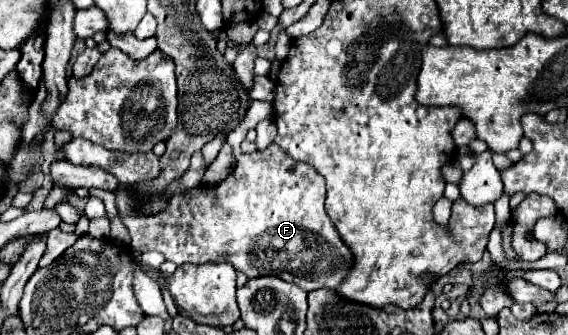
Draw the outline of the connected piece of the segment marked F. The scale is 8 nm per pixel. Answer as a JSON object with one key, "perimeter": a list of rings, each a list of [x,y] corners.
{"perimeter":[[[252,102],[242,126],[228,134],[238,164],[216,188],[200,186],[188,194],[176,194],[170,198],[166,210],[154,216],[122,218],[132,236],[132,250],[162,252],[166,260],[178,266],[186,262],[230,262],[248,278],[278,276],[298,284],[306,292],[338,288],[350,274],[350,268],[354,268],[354,254],[346,248],[324,210],[326,184],[322,176],[310,164],[288,158],[276,144],[270,144],[262,152],[240,152],[240,142],[246,138],[250,126],[270,116],[270,102]]]}

